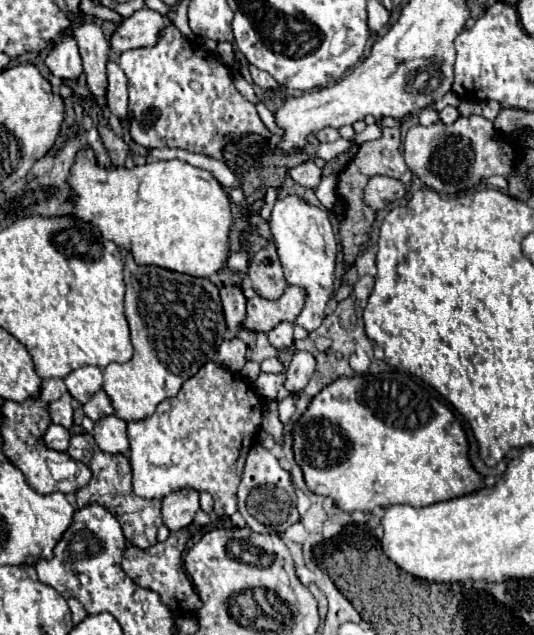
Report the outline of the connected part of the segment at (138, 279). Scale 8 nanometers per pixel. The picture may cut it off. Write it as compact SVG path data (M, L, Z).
M130 252L124 260L126 302L134 356L126 364L104 368L104 390L112 398L116 416L130 422L150 416L156 406L176 396L180 386L200 366L216 360L216 350L226 336L226 322L218 288L208 278L194 278L158 266L140 266Z

